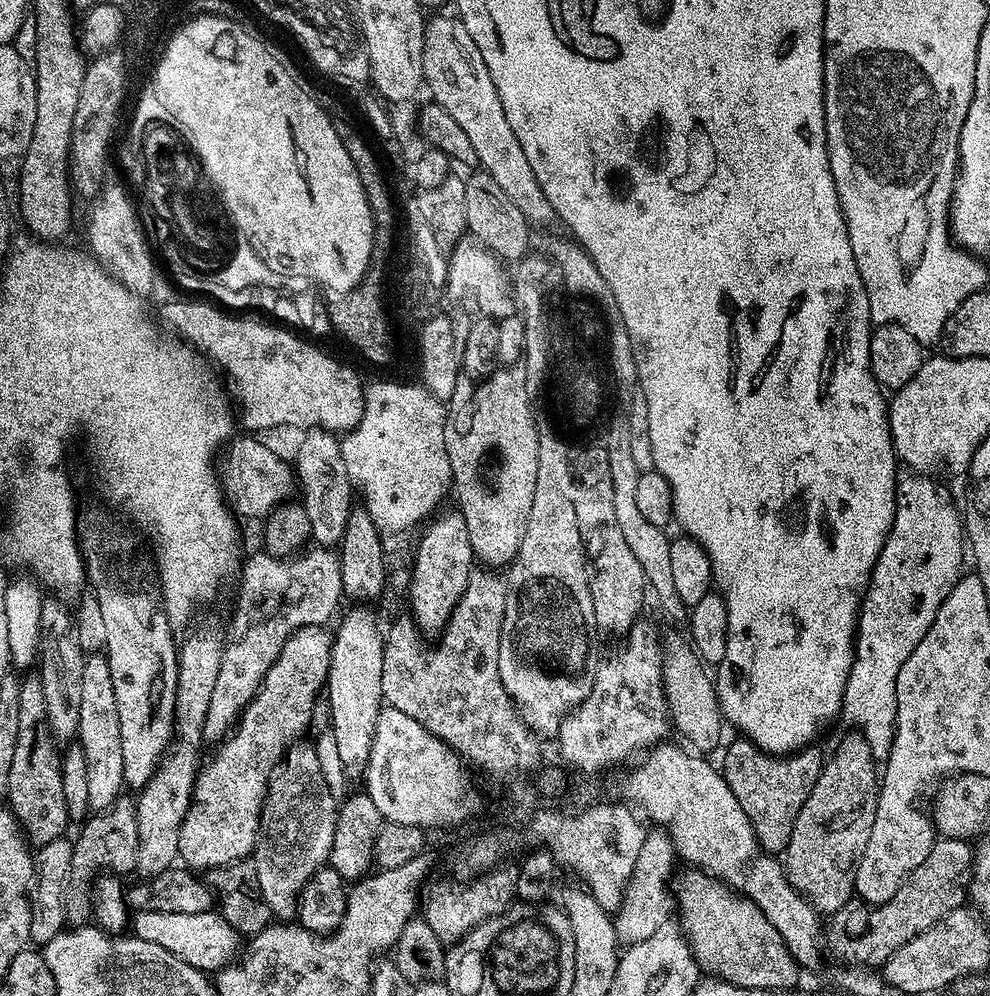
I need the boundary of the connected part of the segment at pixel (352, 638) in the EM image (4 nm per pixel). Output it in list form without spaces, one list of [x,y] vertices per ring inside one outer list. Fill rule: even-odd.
[[[352,606],[352,609],[339,617],[340,625],[334,628],[332,638],[332,653],[330,654],[330,670],[326,685],[326,700],[328,696],[328,716],[330,727],[334,734],[334,743],[338,745],[338,755],[342,757],[344,773],[349,781],[356,782],[363,777],[368,759],[370,746],[374,742],[374,726],[378,726],[378,714],[382,707],[382,650],[384,649],[384,632],[382,624],[376,621],[376,616],[368,606]]]

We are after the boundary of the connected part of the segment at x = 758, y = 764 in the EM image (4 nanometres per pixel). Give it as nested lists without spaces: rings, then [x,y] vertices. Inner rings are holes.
[[[736,738],[736,741],[726,748],[723,749],[724,768],[722,764],[726,786],[734,790],[734,798],[738,798],[738,803],[746,812],[746,818],[754,828],[758,843],[767,852],[783,853],[794,830],[794,818],[798,818],[802,802],[806,802],[810,790],[814,790],[814,782],[818,782],[822,755],[820,756],[816,746],[802,748],[791,754],[764,752],[747,738]]]

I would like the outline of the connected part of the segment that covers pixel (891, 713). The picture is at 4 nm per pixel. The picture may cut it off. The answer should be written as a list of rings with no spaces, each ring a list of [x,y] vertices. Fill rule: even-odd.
[[[904,474],[896,481],[896,513],[894,514],[894,522],[892,528],[888,532],[886,542],[882,546],[882,550],[878,554],[878,562],[872,571],[872,577],[868,583],[868,588],[864,592],[864,599],[860,602],[860,615],[856,621],[856,638],[854,641],[854,651],[852,653],[852,665],[850,666],[850,674],[846,678],[846,690],[842,698],[842,706],[840,707],[840,716],[848,724],[853,724],[855,731],[858,733],[864,745],[870,750],[870,754],[877,762],[887,760],[890,754],[890,746],[894,738],[894,730],[896,729],[896,683],[898,682],[898,670],[902,670],[902,662],[906,662],[906,658],[910,658],[910,654],[914,654],[914,646],[918,646],[918,642],[922,642],[922,634],[926,634],[926,630],[930,630],[930,626],[934,622],[934,614],[938,614],[938,606],[942,606],[942,602],[946,602],[946,598],[950,594],[950,590],[954,590],[954,586],[960,581],[964,568],[964,556],[966,560],[966,533],[962,523],[961,513],[954,505],[948,501],[948,496],[944,492],[940,492],[938,485],[934,484],[931,477],[924,474]]]

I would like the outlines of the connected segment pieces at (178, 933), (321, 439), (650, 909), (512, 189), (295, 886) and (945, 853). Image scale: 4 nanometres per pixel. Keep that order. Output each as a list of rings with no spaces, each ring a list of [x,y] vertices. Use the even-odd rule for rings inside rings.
[[[216,910],[202,914],[136,912],[131,917],[130,928],[139,940],[154,942],[154,946],[162,946],[162,950],[170,950],[170,954],[182,958],[182,962],[190,962],[190,966],[194,966],[205,974],[215,974],[225,964],[233,963],[242,944],[238,933],[228,925],[224,917]]]
[[[312,430],[300,444],[294,459],[294,475],[299,491],[304,491],[302,503],[310,518],[311,539],[320,546],[339,545],[340,536],[346,530],[346,518],[354,507],[354,489],[346,474],[346,462],[342,462],[340,440],[331,432]]]
[[[653,827],[642,842],[642,850],[638,850],[636,872],[630,878],[623,902],[614,913],[616,938],[621,945],[642,942],[642,938],[650,938],[650,934],[654,934],[658,926],[669,923],[674,912],[674,892],[670,887],[670,881],[673,879],[672,863],[675,860],[678,860],[678,853],[672,844],[672,837],[665,829]]]
[[[436,14],[436,16],[427,21],[424,25],[424,53],[422,54],[422,66],[424,67],[424,84],[426,88],[432,91],[431,99],[437,104],[441,104],[446,110],[446,114],[450,114],[450,118],[454,118],[454,122],[458,122],[458,126],[462,126],[466,138],[470,138],[470,146],[474,146],[474,154],[476,155],[479,167],[490,174],[490,178],[494,178],[494,182],[498,182],[498,186],[506,194],[506,198],[510,198],[510,202],[514,202],[514,206],[518,206],[518,210],[522,210],[522,214],[528,220],[529,225],[553,223],[556,220],[556,212],[550,206],[550,202],[546,198],[546,194],[542,194],[542,186],[538,186],[538,178],[534,178],[534,170],[530,170],[530,161],[526,159],[526,150],[522,150],[522,146],[518,146],[518,138],[514,138],[514,130],[510,130],[510,122],[506,122],[506,110],[502,110],[502,102],[498,98],[498,90],[494,86],[494,82],[490,78],[490,70],[486,70],[486,62],[482,62],[482,54],[478,54],[478,46],[474,46],[474,38],[470,38],[466,26],[455,15],[440,16],[444,14]]]
[[[304,743],[291,745],[270,774],[264,805],[260,810],[260,830],[256,833],[256,846],[250,857],[258,874],[258,886],[262,886],[262,898],[266,898],[266,906],[270,906],[273,917],[280,922],[291,921],[297,915],[300,891],[318,869],[328,864],[334,842],[338,801],[330,794],[326,778],[322,778],[322,766],[318,766],[315,747],[311,743]]]
[[[937,839],[922,866],[918,866],[894,894],[894,898],[884,900],[881,908],[876,908],[868,916],[868,925],[860,932],[860,939],[868,950],[862,952],[884,952],[888,956],[893,948],[910,942],[918,934],[930,930],[934,922],[946,918],[950,910],[961,907],[966,900],[968,877],[972,871],[974,848],[966,840]]]

